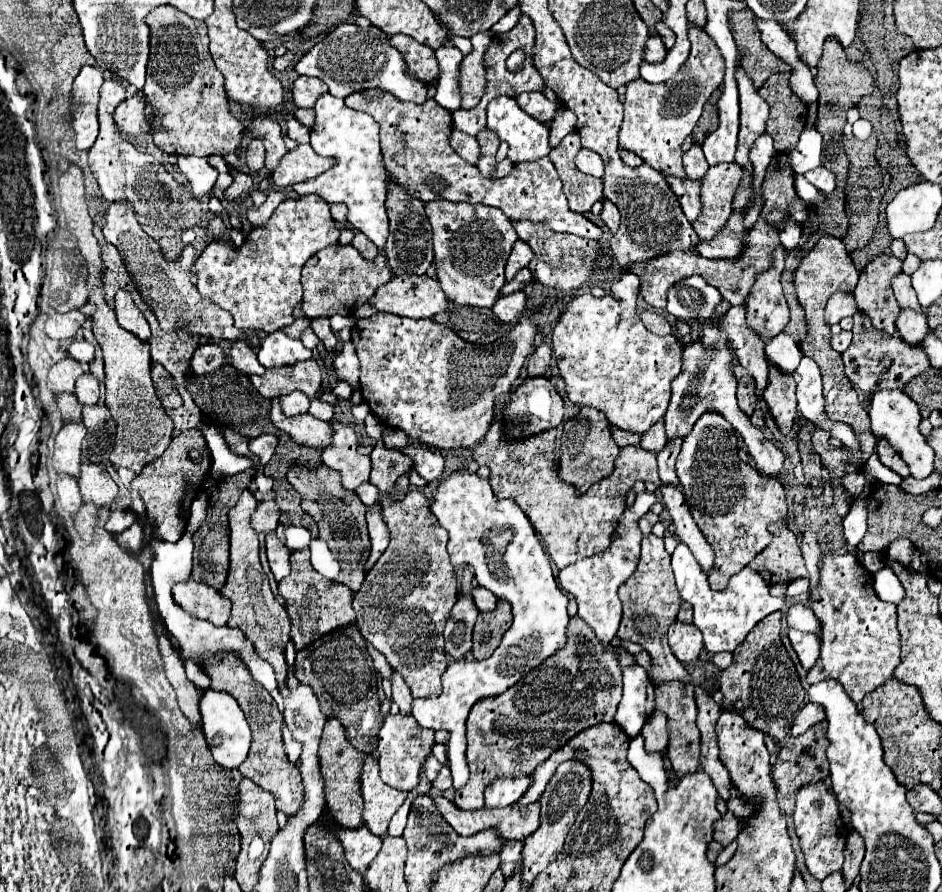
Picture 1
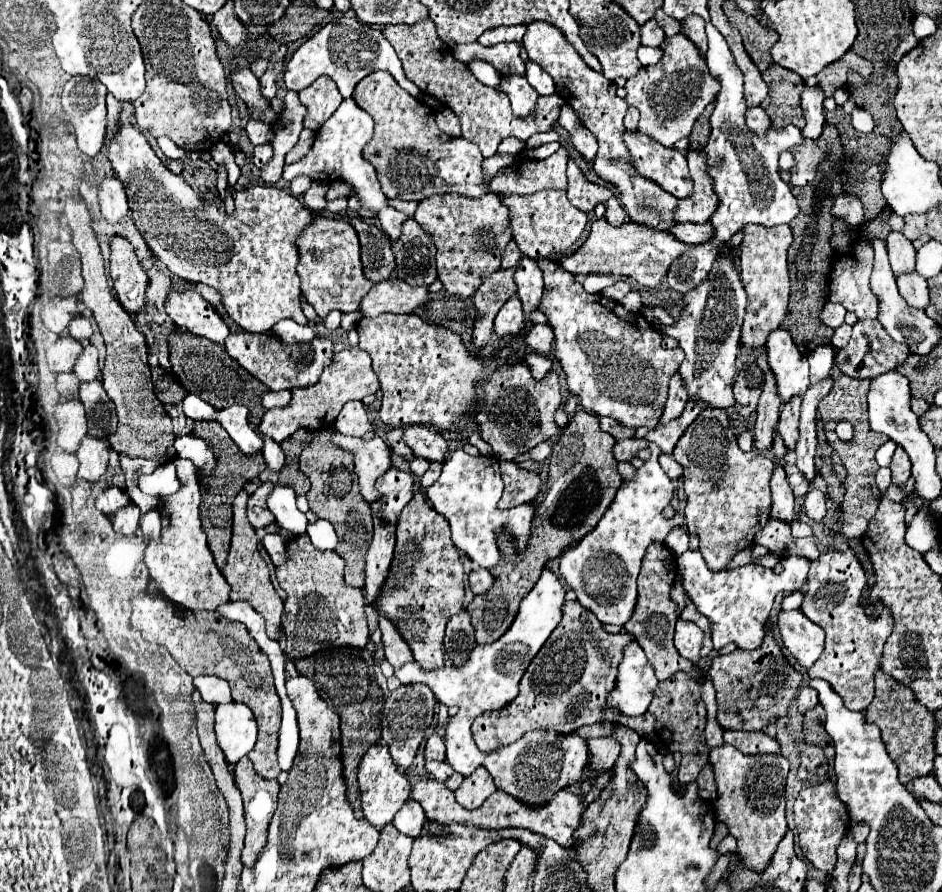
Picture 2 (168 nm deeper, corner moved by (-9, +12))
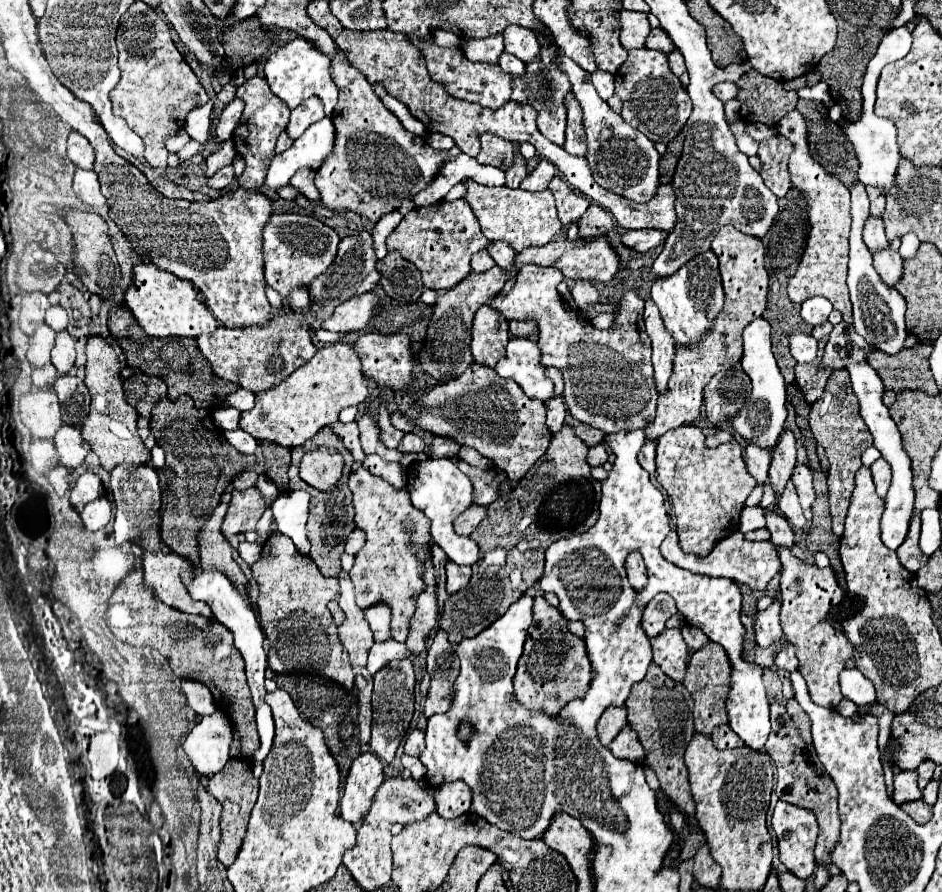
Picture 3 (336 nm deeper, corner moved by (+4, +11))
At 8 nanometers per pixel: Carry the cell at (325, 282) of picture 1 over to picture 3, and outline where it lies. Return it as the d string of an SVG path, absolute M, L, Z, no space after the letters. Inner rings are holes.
M274 214L264 228L264 254L266 254L266 282L282 298L290 298L292 290L306 288L330 268L338 252L338 232L314 216L302 214Z

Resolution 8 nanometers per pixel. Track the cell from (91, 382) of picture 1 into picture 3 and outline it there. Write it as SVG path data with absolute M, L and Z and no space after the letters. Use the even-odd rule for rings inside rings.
M58 332L56 344L52 348L52 364L56 366L58 374L68 374L74 368L76 362L76 350L74 350L74 340L68 332Z

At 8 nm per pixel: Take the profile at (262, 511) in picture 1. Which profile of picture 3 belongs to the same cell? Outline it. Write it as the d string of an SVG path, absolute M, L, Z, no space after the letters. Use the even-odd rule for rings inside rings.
M248 488L248 490L232 490L232 500L230 508L226 512L224 524L222 524L222 534L226 538L234 534L244 534L256 528L256 522L264 514L266 508L262 508L262 500L258 500L258 490Z

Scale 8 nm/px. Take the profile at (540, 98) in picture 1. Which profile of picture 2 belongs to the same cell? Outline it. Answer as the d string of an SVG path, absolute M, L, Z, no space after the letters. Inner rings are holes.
M501 75L499 89L509 97L517 117L527 117L539 99L539 93L527 83L525 75Z

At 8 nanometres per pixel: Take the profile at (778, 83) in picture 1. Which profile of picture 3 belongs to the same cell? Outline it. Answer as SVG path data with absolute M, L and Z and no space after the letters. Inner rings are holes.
M758 70L746 72L740 80L738 100L742 104L742 122L762 122L776 126L782 116L792 112L798 102L794 90L784 90L782 82L760 74Z

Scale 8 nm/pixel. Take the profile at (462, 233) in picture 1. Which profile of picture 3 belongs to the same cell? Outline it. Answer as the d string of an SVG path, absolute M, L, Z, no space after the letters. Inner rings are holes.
M440 200L432 206L414 208L402 218L386 240L388 250L398 250L406 256L406 260L412 260L422 272L424 286L436 292L450 290L462 282L470 274L472 254L484 250L486 244L488 240L480 230L480 222L466 200Z

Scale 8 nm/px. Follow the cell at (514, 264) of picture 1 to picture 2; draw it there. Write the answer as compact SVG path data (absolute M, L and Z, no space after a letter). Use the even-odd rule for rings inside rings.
M507 243L505 251L503 251L503 259L501 259L501 269L509 269L515 267L515 263L519 263L521 259L521 251L515 247L515 243Z

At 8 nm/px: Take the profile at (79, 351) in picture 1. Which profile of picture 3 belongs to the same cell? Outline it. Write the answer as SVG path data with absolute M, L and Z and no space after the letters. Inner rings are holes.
M50 306L48 308L46 324L50 328L54 328L56 332L64 332L68 328L68 322L70 322L70 316L68 316L68 312L62 306Z

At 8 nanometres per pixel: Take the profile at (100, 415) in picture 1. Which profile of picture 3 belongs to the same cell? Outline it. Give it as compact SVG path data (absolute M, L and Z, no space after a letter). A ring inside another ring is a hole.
M66 374L56 380L54 390L62 404L64 422L80 428L90 412L90 394L88 394L86 384L78 376Z

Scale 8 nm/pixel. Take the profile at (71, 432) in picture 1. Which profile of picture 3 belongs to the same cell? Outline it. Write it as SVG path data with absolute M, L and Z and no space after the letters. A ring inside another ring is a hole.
M32 390L20 398L22 422L34 438L52 440L62 426L60 402L54 390Z

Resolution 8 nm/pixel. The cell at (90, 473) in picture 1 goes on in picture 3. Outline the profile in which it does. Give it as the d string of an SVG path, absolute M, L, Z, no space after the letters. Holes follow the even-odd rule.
M64 424L54 436L54 446L58 450L60 464L68 470L82 466L86 460L86 454L90 452L90 444L82 438L82 432L68 424Z

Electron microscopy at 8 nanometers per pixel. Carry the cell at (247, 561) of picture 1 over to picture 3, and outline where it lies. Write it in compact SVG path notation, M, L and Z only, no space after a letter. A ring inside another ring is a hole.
M218 504L216 510L212 512L210 520L202 526L202 532L198 534L200 540L200 558L202 558L202 568L204 570L218 570L222 572L238 590L248 590L248 580L236 560L232 558L232 546L224 538L220 526L224 520L224 514L228 510L228 504Z

